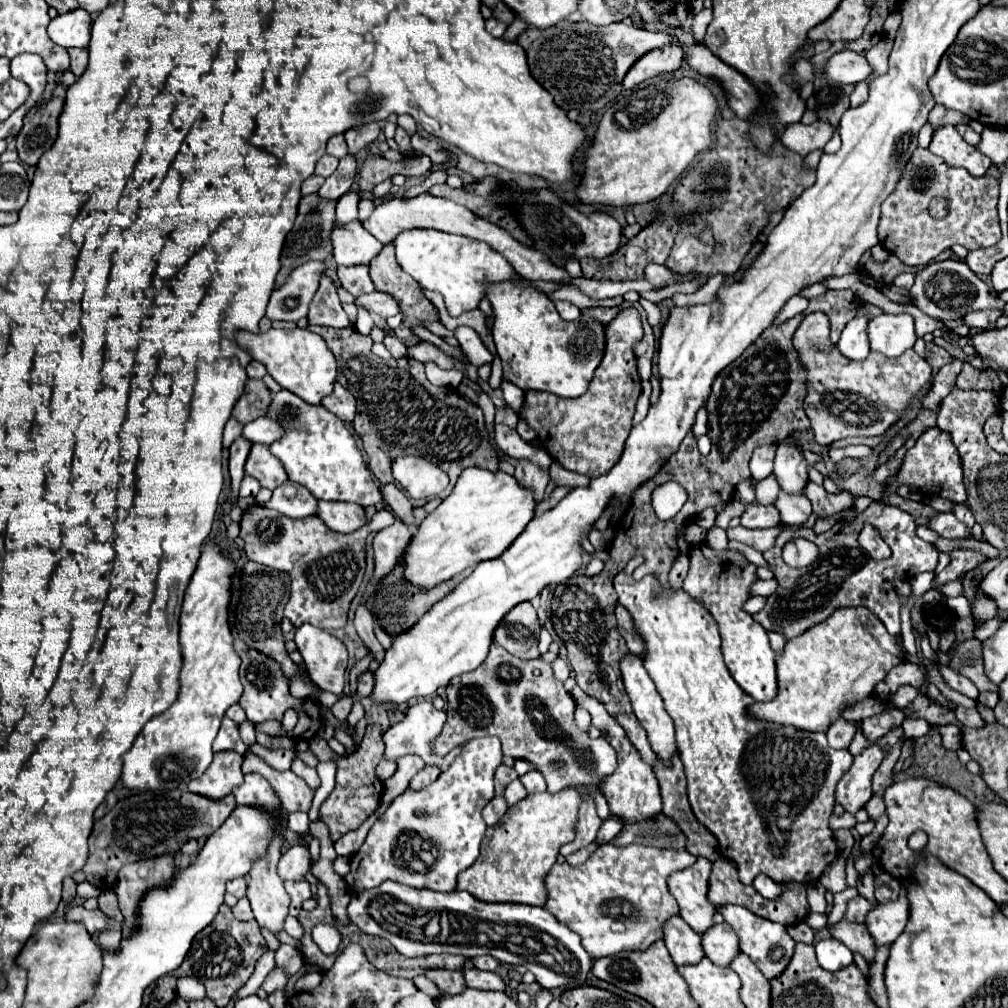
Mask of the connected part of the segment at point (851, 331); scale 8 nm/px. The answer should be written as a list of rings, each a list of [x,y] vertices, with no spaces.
[[[856,316],[856,318],[850,320],[850,322],[846,324],[846,328],[842,330],[836,348],[838,348],[840,354],[846,356],[848,360],[860,362],[860,360],[866,360],[866,356],[870,354],[868,338],[866,338],[866,324],[868,324],[868,318]]]

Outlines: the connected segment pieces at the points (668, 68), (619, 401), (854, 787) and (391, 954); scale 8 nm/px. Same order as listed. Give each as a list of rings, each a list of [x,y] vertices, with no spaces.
[[[674,34],[670,38],[672,38],[672,44],[664,48],[654,48],[652,52],[646,52],[640,60],[636,60],[636,64],[632,64],[630,72],[624,76],[624,82],[622,82],[624,88],[636,88],[646,78],[652,78],[662,72],[674,72],[680,66],[684,58],[684,48]]]
[[[622,308],[608,324],[606,330],[606,348],[596,376],[584,396],[576,400],[560,400],[550,392],[526,392],[524,404],[520,408],[520,418],[536,432],[540,446],[552,456],[554,462],[564,466],[570,472],[596,478],[606,474],[624,450],[624,442],[632,428],[632,414],[636,400],[640,396],[640,376],[636,370],[634,346],[642,338],[640,314],[636,308]]]
[[[872,744],[854,758],[850,770],[840,778],[836,786],[836,802],[840,802],[846,812],[856,814],[872,798],[870,780],[872,774],[878,770],[882,758],[882,748]]]
[[[354,924],[340,928],[342,934],[342,942],[340,944],[360,944],[368,956],[368,960],[392,974],[392,976],[400,976],[400,978],[414,978],[418,974],[424,974],[428,968],[450,968],[450,970],[462,970],[466,958],[464,956],[454,956],[454,954],[432,954],[432,956],[420,956],[420,958],[404,958],[402,954],[396,952],[396,948],[392,948],[392,944],[388,944],[388,940],[380,938],[380,936],[368,936],[364,932],[360,932]]]

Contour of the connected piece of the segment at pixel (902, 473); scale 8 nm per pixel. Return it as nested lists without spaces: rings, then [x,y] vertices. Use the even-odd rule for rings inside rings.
[[[926,428],[920,438],[916,440],[916,444],[906,452],[902,466],[898,468],[898,472],[890,478],[888,484],[884,484],[884,492],[886,494],[896,494],[898,486],[908,484],[916,490],[922,490],[924,496],[928,494],[936,494],[942,498],[948,498],[956,504],[966,500],[966,488],[964,488],[964,478],[962,478],[962,464],[960,464],[960,456],[956,452],[956,446],[952,444],[952,440],[948,438],[946,432],[940,432],[940,428]]]

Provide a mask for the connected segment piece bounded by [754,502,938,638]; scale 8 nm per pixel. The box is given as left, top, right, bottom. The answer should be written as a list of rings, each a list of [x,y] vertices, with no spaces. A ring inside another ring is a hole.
[[[878,502],[870,504],[862,516],[848,526],[838,526],[822,534],[814,534],[812,528],[798,528],[798,530],[786,530],[786,524],[776,526],[780,534],[776,536],[776,542],[770,550],[764,552],[764,558],[776,566],[774,576],[778,580],[778,592],[768,596],[766,606],[754,614],[754,620],[760,622],[766,630],[782,632],[786,638],[794,638],[808,630],[810,626],[826,620],[832,612],[846,606],[864,606],[870,608],[888,628],[892,634],[900,634],[900,604],[896,600],[894,580],[906,578],[912,580],[920,572],[934,572],[938,564],[938,550],[934,544],[928,544],[916,536],[916,520],[908,512],[894,508],[894,506],[882,506]],[[862,522],[874,524],[880,534],[884,536],[886,544],[892,550],[892,556],[880,562],[874,562],[868,558],[864,548],[858,544],[858,534],[862,528]],[[792,538],[808,538],[820,548],[820,556],[814,564],[806,568],[790,568],[782,560],[782,546]]]

